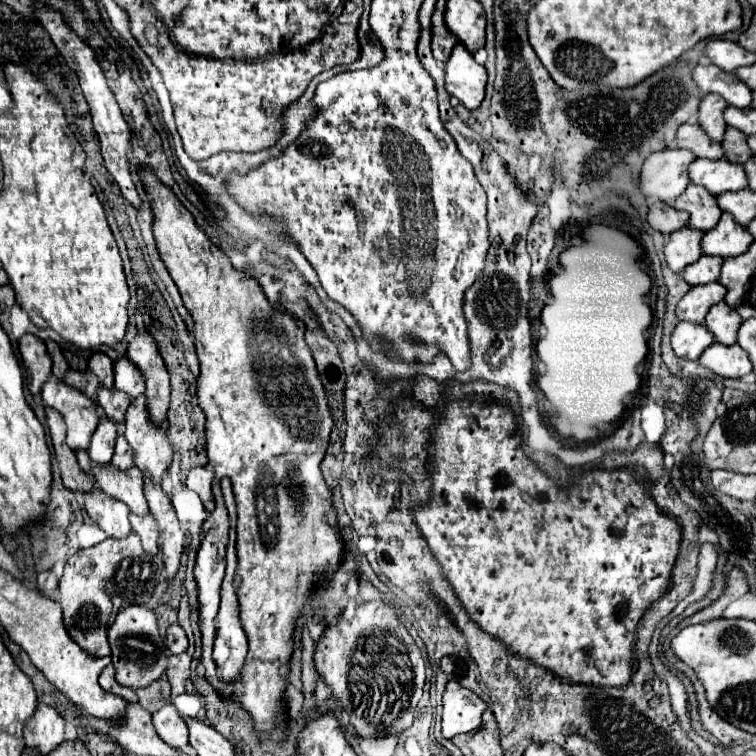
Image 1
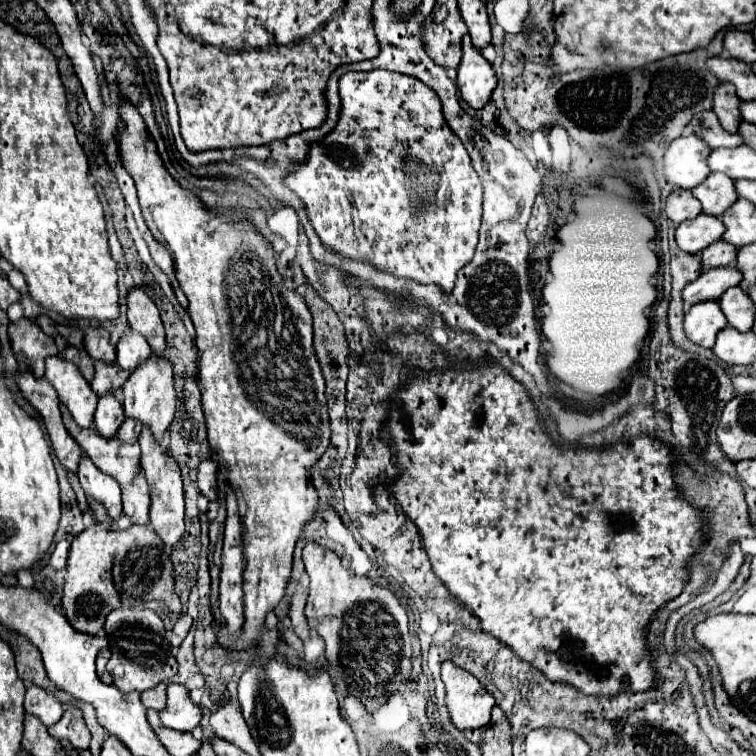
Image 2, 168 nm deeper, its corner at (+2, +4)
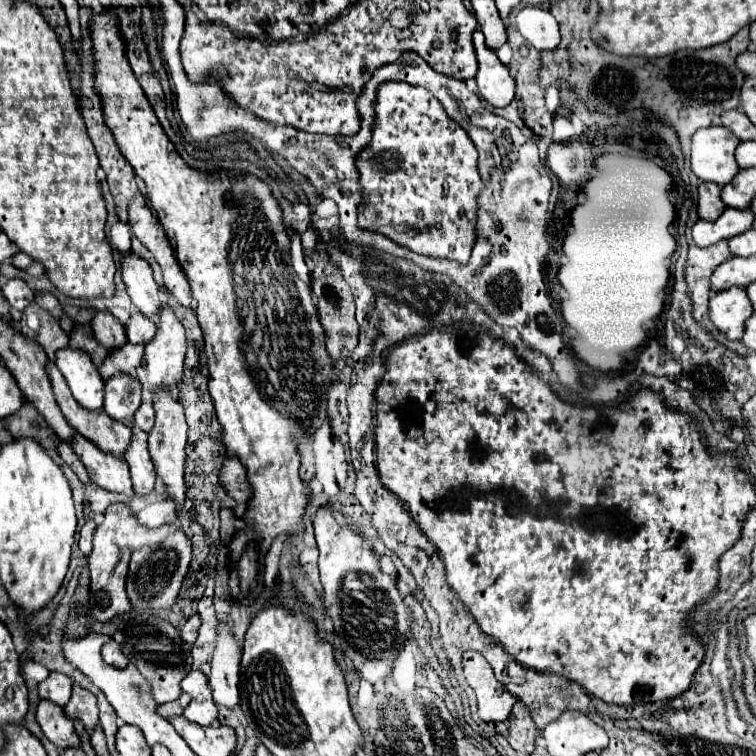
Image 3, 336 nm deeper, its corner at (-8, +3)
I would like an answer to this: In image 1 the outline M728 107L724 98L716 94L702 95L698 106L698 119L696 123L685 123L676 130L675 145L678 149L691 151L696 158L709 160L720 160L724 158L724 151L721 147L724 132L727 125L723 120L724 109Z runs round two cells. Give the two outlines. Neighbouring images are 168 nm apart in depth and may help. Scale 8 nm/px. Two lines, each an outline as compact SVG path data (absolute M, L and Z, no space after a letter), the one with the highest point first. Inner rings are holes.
M716 94L702 95L698 106L698 126L702 127L708 138L721 143L727 125L723 120L724 109L728 107L724 98Z
M685 123L676 130L675 145L678 149L691 151L696 158L720 160L724 158L721 143L712 141L698 123Z

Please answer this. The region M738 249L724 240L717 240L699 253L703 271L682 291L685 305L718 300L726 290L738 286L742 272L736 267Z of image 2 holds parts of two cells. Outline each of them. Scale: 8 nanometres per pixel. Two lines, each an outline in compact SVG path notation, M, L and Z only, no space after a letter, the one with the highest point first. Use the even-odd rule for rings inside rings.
M717 240L699 253L702 269L736 265L738 249L724 240Z
M736 265L706 268L682 291L684 303L690 306L703 300L718 300L726 290L738 286L741 280L742 272L738 271Z

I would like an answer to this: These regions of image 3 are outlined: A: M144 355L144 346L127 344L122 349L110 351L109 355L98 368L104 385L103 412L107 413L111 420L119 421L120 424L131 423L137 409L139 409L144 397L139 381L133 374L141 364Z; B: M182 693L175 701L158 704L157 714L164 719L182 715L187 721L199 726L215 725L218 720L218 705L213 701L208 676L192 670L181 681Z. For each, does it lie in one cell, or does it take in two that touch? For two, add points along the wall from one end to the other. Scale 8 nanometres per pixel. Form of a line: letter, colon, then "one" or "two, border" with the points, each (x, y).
A: two, border (132, 375), (118, 373), (105, 382)
B: two, border (182, 692), (185, 692), (190, 697), (190, 700), (182, 710), (182, 714)

